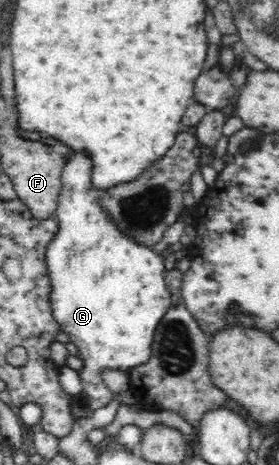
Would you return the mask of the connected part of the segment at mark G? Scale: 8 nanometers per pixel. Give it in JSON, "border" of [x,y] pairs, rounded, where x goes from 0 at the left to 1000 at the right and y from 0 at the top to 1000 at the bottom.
{"border":[[[269,327],[254,338],[240,338],[233,361],[222,366],[219,404],[211,411],[208,441],[194,456],[194,467],[208,475],[208,497],[168,527],[158,561],[165,563],[165,578],[172,596],[183,600],[179,613],[179,641],[183,641],[183,669],[197,690],[211,695],[222,714],[247,723],[247,731],[262,738],[283,755],[280,768],[297,774],[297,791],[280,796],[283,815],[290,815],[290,843],[301,873],[319,886],[384,873],[405,856],[405,845],[384,832],[366,813],[369,796],[398,794],[462,804],[477,791],[520,785],[541,770],[541,748],[552,735],[556,714],[566,712],[570,695],[581,692],[584,680],[613,665],[613,632],[602,615],[595,613],[588,585],[602,581],[616,557],[609,546],[584,544],[563,548],[523,525],[498,525],[484,520],[466,508],[448,508],[423,490],[419,484],[380,462],[366,439],[358,439],[362,409],[337,404],[326,391],[330,381],[330,348],[326,338],[308,327]]]}

